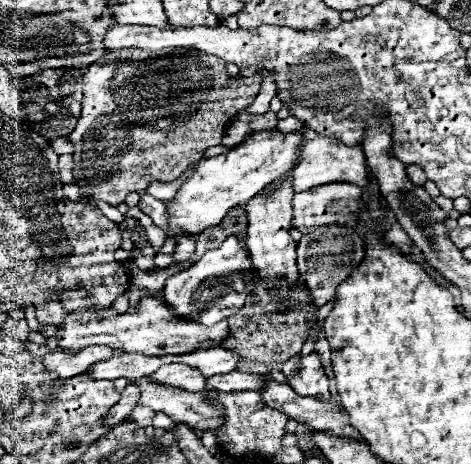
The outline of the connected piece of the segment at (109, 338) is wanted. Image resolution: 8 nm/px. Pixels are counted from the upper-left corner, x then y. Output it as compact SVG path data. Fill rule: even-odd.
M64 290L58 294L58 300L64 302L68 316L58 326L58 344L62 348L80 350L92 344L110 346L122 352L136 352L146 356L156 354L182 354L192 352L196 348L212 348L220 346L224 336L228 336L226 320L206 328L194 320L176 320L172 316L172 308L168 308L162 300L152 296L142 296L136 308L128 308L126 312L116 312L114 308L96 308L88 300L86 290Z

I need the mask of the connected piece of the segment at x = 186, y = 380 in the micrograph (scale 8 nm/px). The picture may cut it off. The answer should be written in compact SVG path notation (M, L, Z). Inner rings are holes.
M164 364L150 376L150 382L182 388L186 392L200 392L204 390L206 378L200 376L196 368L188 368L186 364Z

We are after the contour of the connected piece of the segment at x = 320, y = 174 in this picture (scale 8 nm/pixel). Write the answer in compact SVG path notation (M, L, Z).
M310 134L302 146L300 162L294 168L294 190L296 193L304 192L308 188L320 186L320 184L330 184L330 182L352 182L366 186L368 184L368 164L366 156L360 146L348 148L346 144L340 144L338 140L332 140L332 136L320 136L320 134Z

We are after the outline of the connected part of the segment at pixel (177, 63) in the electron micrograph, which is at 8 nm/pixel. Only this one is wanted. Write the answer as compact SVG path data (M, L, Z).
M164 48L160 52L136 50L134 60L90 66L82 78L82 114L72 134L68 134L68 140L74 144L74 184L80 186L80 196L86 200L102 200L104 194L144 192L152 182L176 180L190 164L198 162L208 148L222 144L226 126L238 112L254 102L260 92L260 82L260 74L232 78L220 58L192 48Z

